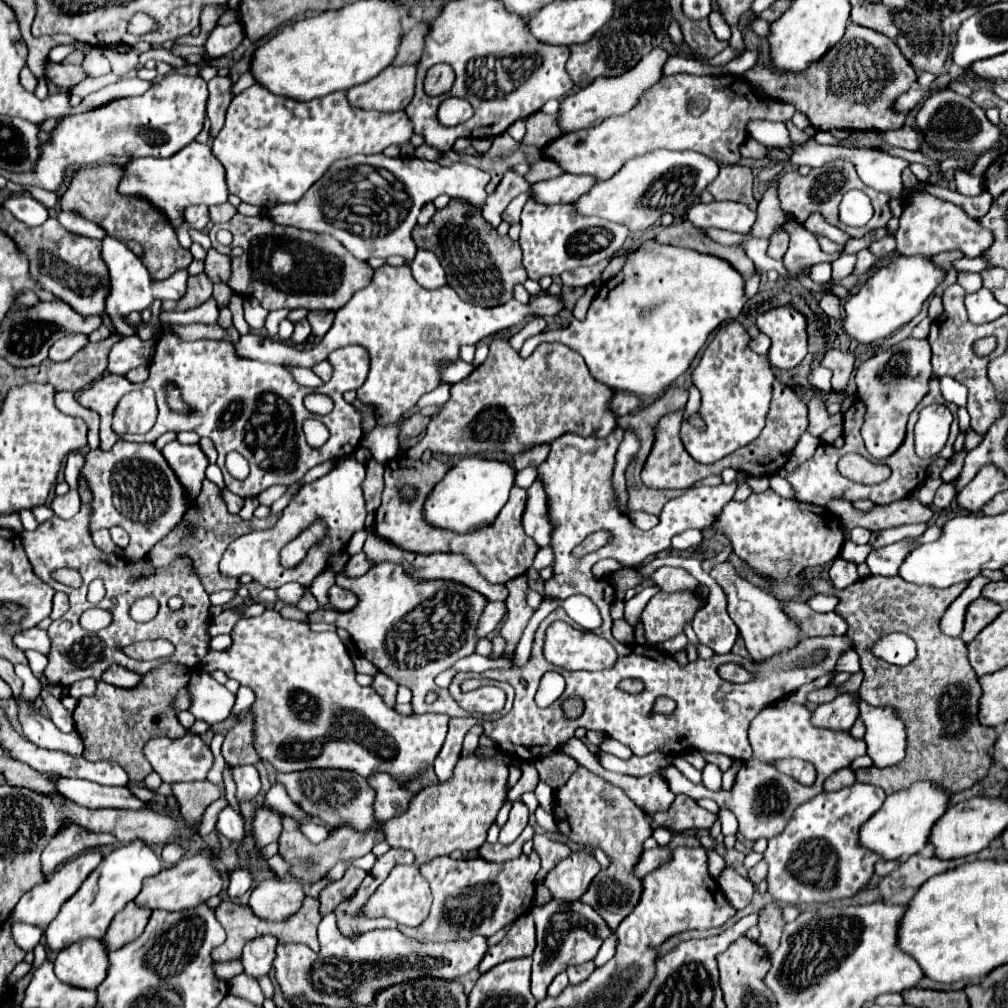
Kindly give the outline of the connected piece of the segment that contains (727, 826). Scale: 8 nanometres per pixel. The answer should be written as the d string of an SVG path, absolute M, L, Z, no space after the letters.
M720 810L718 812L718 820L722 824L722 834L736 834L738 832L738 822L736 822L736 816L730 812L730 810Z

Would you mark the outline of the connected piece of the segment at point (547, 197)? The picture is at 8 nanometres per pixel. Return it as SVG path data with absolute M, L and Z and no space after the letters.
M562 174L552 180L532 184L532 196L542 204L558 204L558 202L576 202L580 196L590 192L596 184L592 176L574 176Z

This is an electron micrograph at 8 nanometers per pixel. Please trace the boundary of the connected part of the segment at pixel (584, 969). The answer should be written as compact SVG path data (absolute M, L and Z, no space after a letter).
M584 962L584 964L578 964L578 966L570 966L566 972L570 976L570 984L580 984L582 980L586 980L592 972L594 972L594 962Z

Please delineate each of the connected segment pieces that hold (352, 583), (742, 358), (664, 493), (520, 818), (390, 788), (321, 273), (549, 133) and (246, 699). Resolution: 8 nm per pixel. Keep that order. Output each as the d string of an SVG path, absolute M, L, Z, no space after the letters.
M396 562L376 564L370 568L370 572L366 572L366 576L358 576L358 578L342 576L342 570L340 570L340 572L336 572L336 584L340 588L356 592L360 598L358 606L348 610L348 612L310 612L308 622L328 622L328 624L334 624L338 628L344 628L352 636L358 652L364 658L368 658L370 662L374 662L374 666L380 672L388 674L396 682L406 682L406 686L412 690L412 712L414 714L440 712L440 714L446 714L450 718L454 714L456 716L470 716L470 712L462 710L458 704L456 704L456 712L448 712L444 708L438 708L438 706L446 706L446 704L428 706L424 702L424 696L430 690L438 690L434 684L434 678L442 670L452 668L454 662L476 652L478 620L482 616L482 608L488 604L488 600L480 592L474 592L472 588L466 588L464 584L452 584L452 580L414 580L414 576L410 576L404 570L404 566L400 566Z
M736 320L724 324L706 346L698 366L692 370L692 384L702 394L700 416L706 422L706 430L700 432L698 428L684 422L682 442L696 462L712 464L750 444L764 428L768 404L772 398L774 374L766 356L750 350L750 336L744 330L746 328Z
M632 462L628 466L626 472L626 480L628 480L628 494L630 494L630 502L628 502L628 510L642 510L654 516L660 516L662 506L674 498L680 496L682 490L650 490L640 482L640 462Z
M516 800L510 810L508 822L500 829L498 840L502 844L512 844L528 824L528 808L522 800Z
M372 774L368 778L370 788L374 788L376 798L374 798L374 817L377 822L383 822L396 815L405 812L410 800L422 790L412 790L412 788L402 788L398 782L394 782L388 774Z
M236 214L230 222L220 224L220 228L230 230L234 242L232 246L220 246L216 242L216 228L212 228L210 240L218 252L230 254L234 246L244 248L240 258L232 258L232 278L228 286L240 296L258 298L266 310L338 310L352 298L356 290L366 288L374 274L368 262L350 256L350 252L346 252L346 248L342 248L342 244L332 236L282 226L266 216L248 218Z
M534 112L524 120L526 124L526 138L522 144L536 144L536 146L546 146L550 140L556 140L562 130L558 126L558 114L544 114L544 112Z
M240 686L238 694L236 694L236 706L234 706L232 714L238 714L238 712L242 712L242 710L248 710L248 708L252 706L252 702L254 702L254 692L252 692L252 688Z

